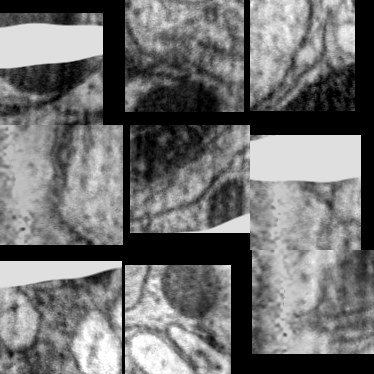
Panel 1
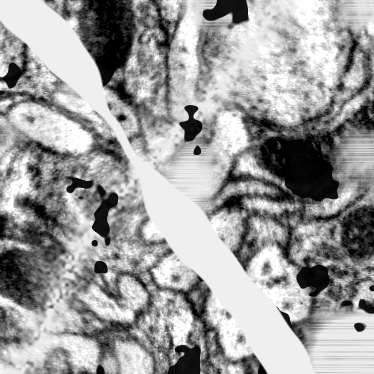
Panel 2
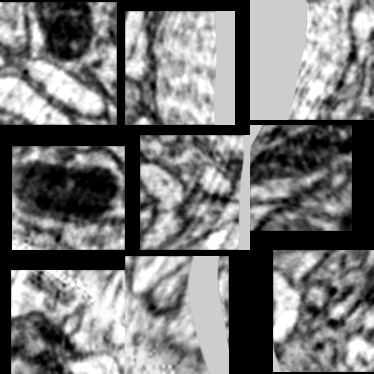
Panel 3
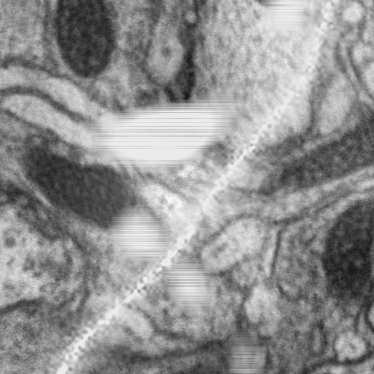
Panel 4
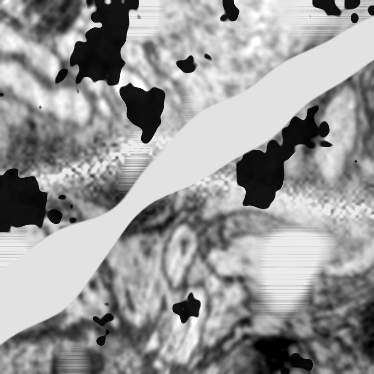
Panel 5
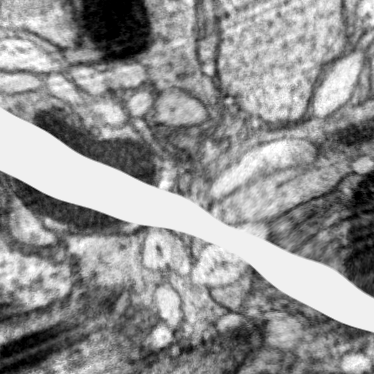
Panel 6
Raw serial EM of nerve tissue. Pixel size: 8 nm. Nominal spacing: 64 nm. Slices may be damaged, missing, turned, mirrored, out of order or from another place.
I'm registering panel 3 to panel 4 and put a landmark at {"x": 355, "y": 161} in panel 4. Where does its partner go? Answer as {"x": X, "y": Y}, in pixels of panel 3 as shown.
{"x": 334, "y": 148}

